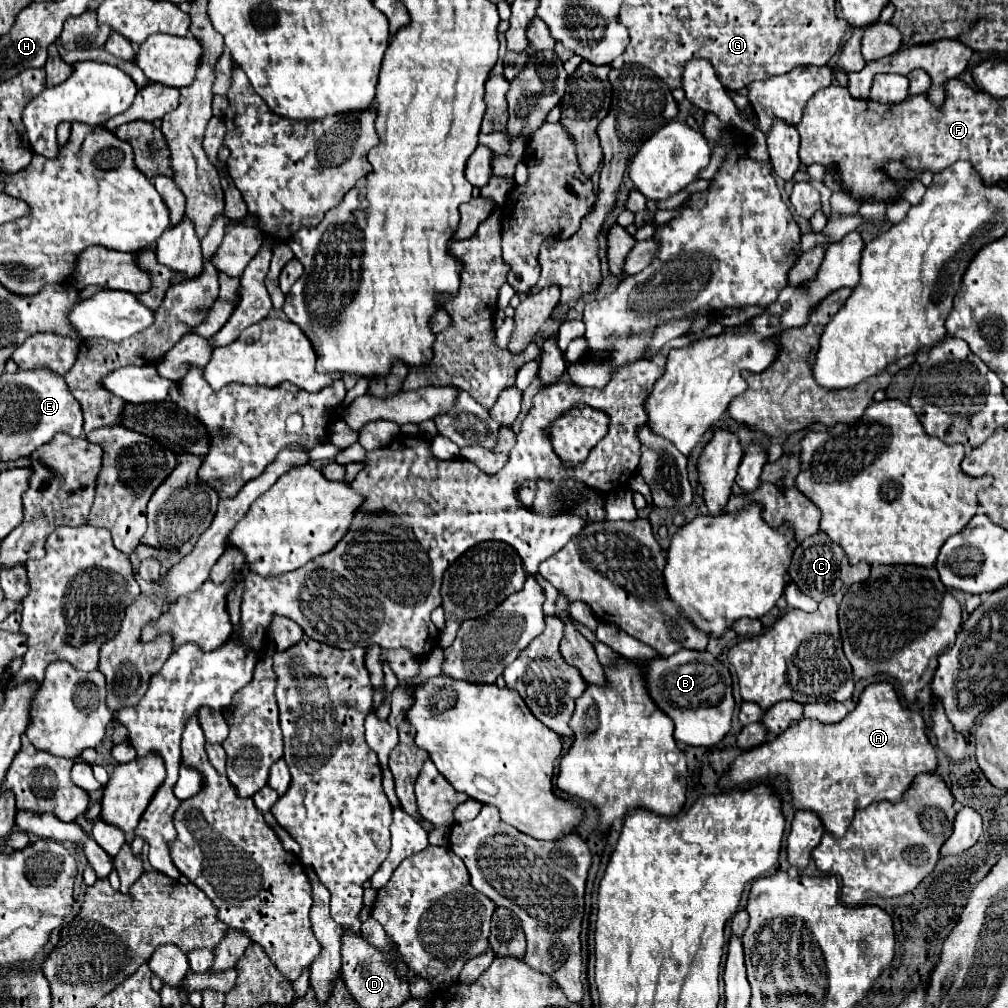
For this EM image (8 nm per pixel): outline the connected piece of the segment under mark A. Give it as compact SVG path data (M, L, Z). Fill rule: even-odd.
M879 681L865 687L857 707L839 723L823 725L817 719L801 719L757 749L745 751L737 757L721 785L737 785L771 775L789 777L795 809L809 809L795 813L787 837L789 863L803 869L809 863L811 851L821 843L825 829L835 837L843 837L859 807L885 799L901 801L917 775L933 773L935 769L937 755L921 713L901 707L893 683Z

